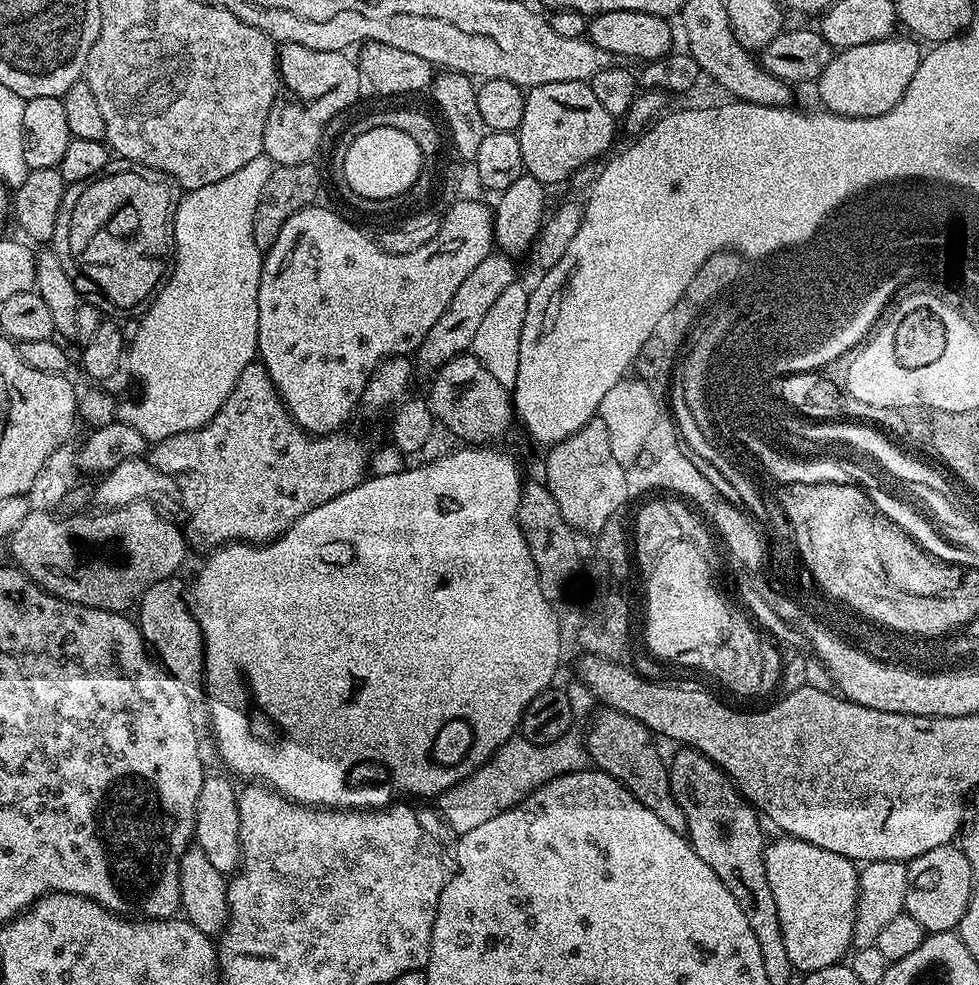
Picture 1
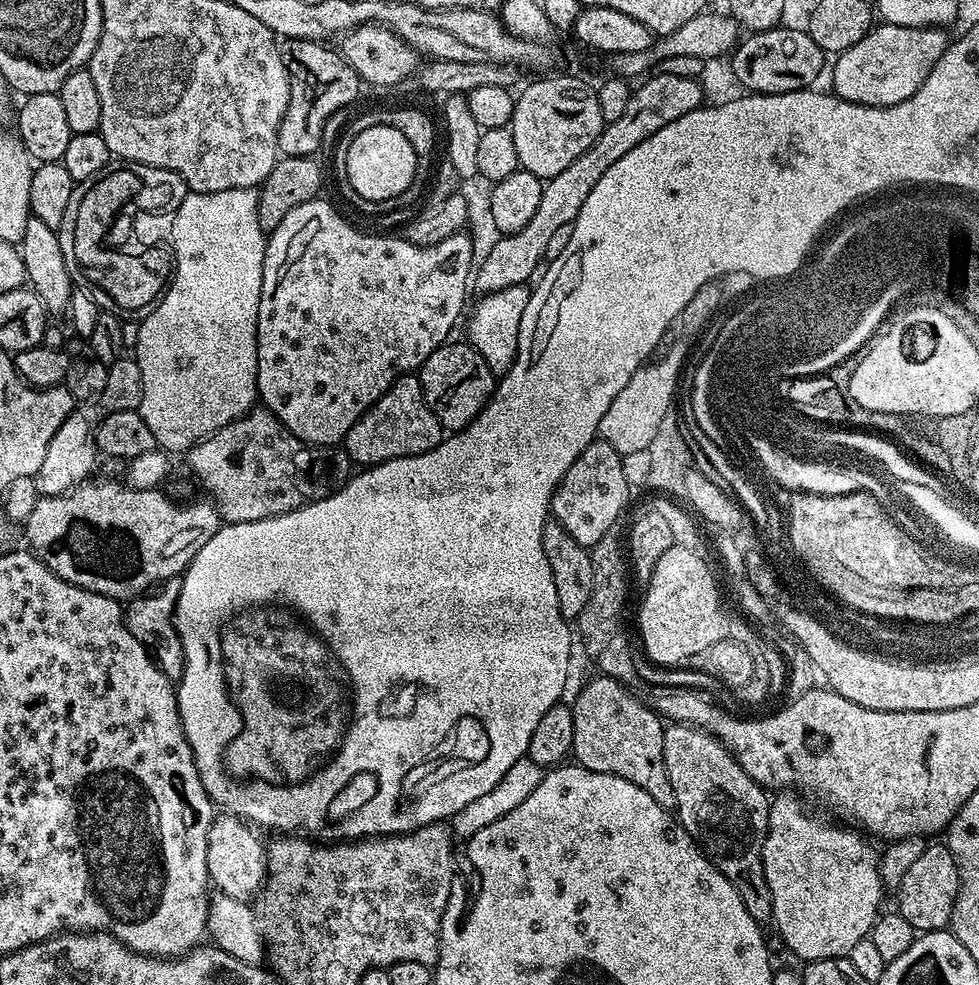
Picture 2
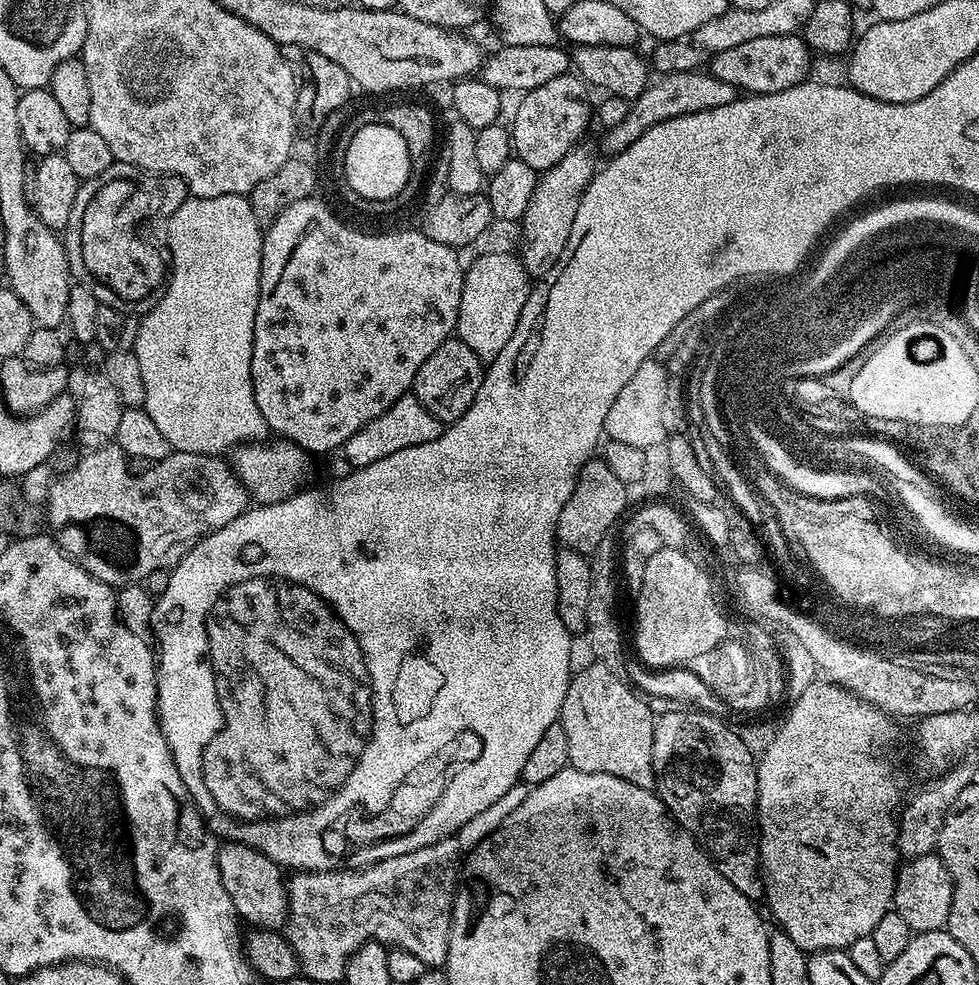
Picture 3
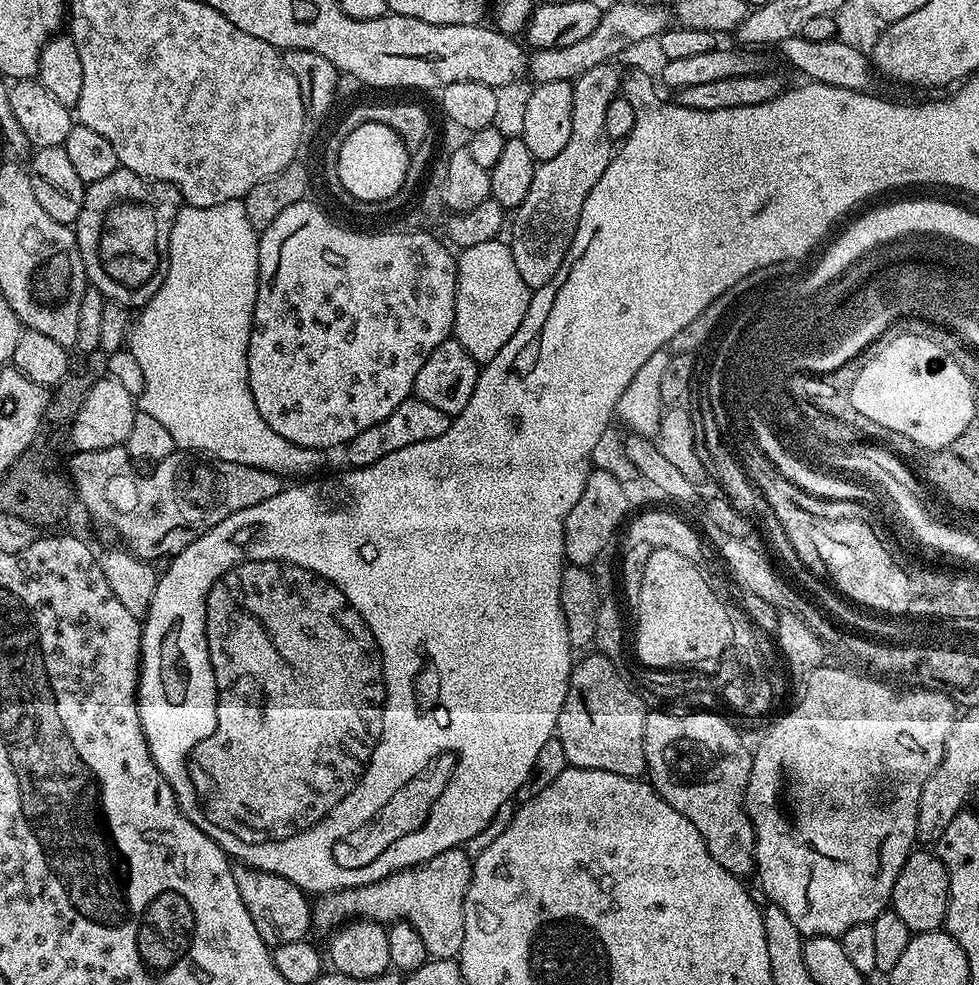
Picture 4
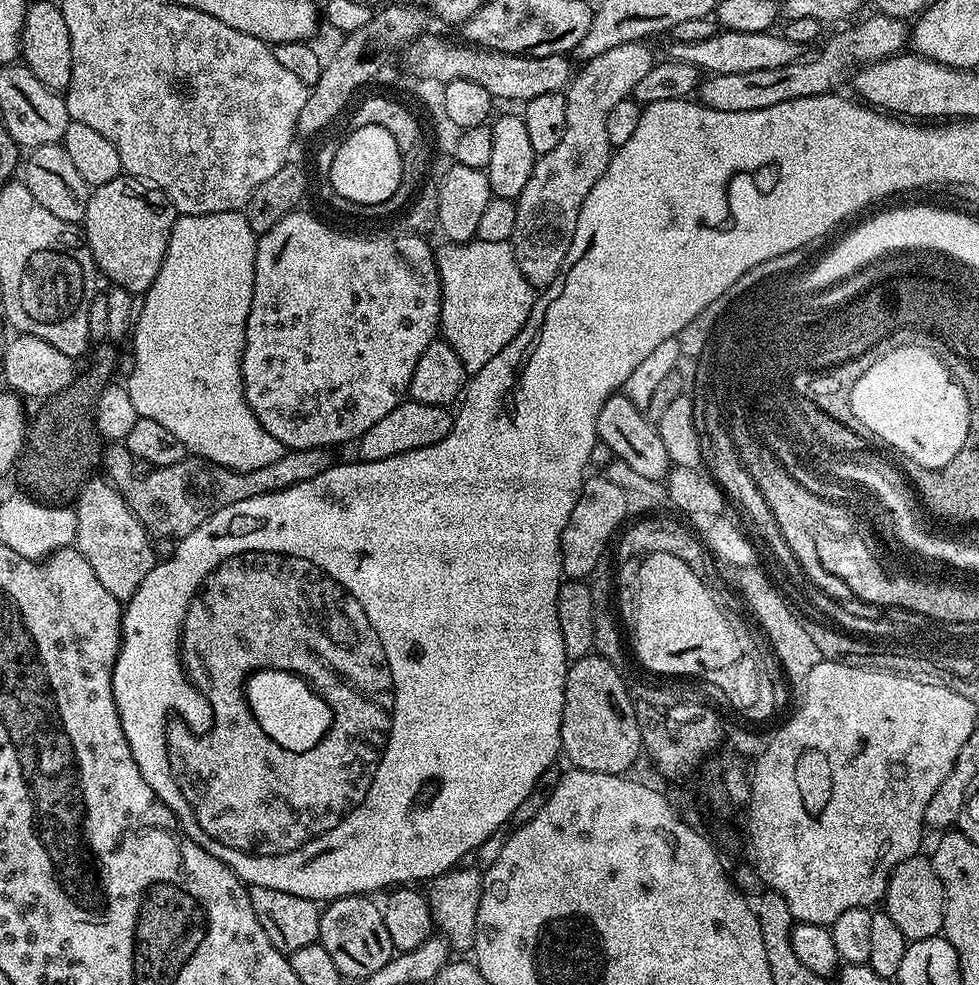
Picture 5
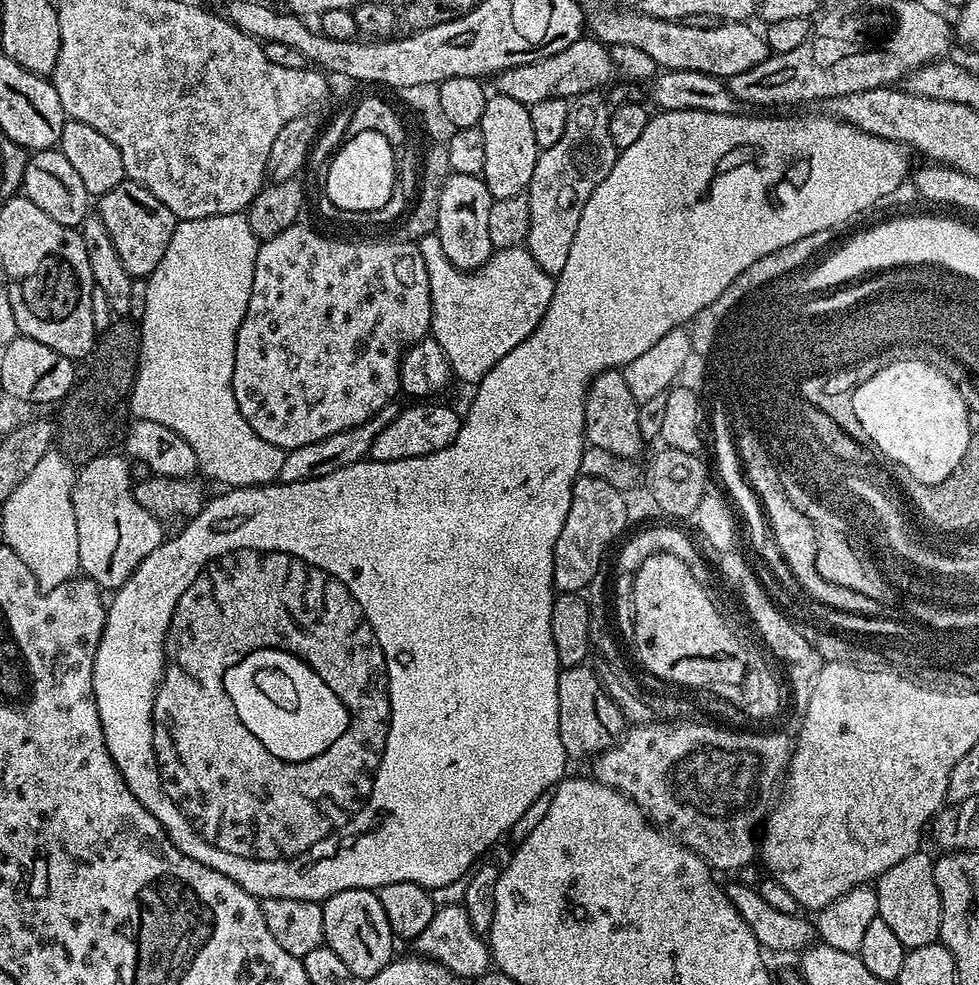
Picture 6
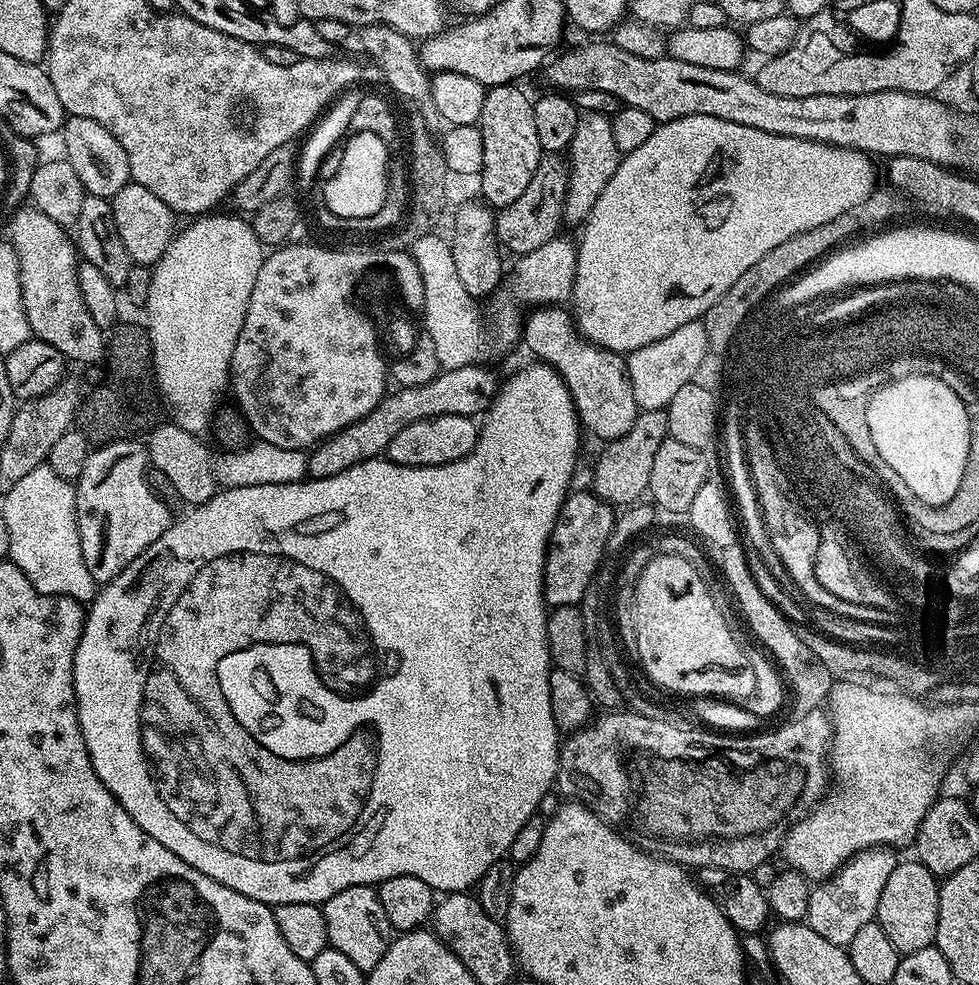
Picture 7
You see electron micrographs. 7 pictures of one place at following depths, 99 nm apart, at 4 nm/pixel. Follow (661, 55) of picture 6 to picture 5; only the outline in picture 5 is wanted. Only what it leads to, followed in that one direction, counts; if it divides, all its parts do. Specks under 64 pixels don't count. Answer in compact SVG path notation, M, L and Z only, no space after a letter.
M718 30L714 38L703 42L675 42L671 45L671 59L692 63L704 74L746 74L750 70L774 70L774 66L790 66L801 59L801 45L790 42L782 34L767 32L730 32Z

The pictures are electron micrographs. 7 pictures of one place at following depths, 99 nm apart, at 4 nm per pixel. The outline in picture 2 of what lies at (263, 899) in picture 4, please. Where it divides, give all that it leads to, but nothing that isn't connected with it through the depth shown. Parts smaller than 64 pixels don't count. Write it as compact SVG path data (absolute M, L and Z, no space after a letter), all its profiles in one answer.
M216 814L208 827L206 838L206 870L211 887L216 892L230 894L245 902L255 901L268 874L266 848L257 833L245 821L227 814Z

